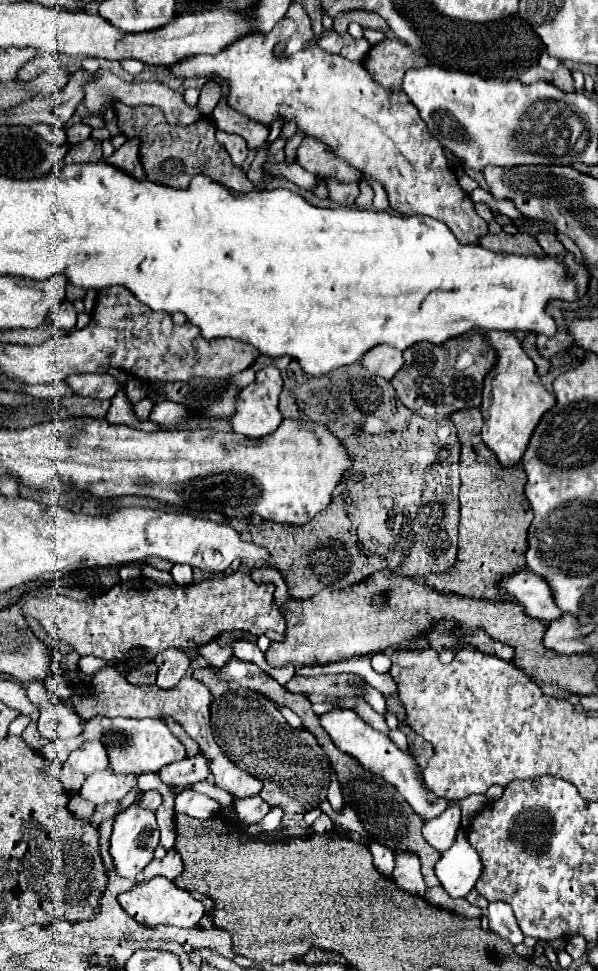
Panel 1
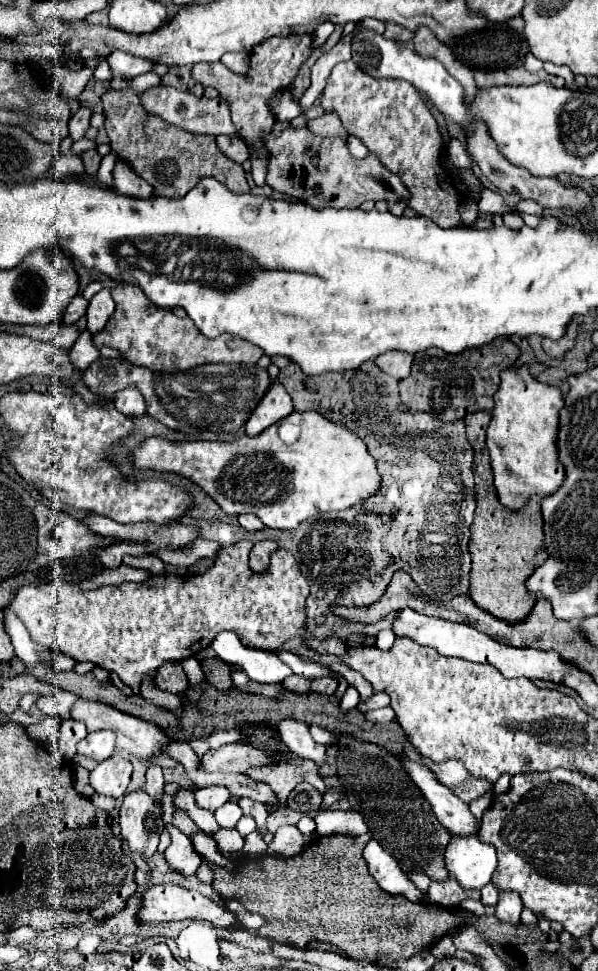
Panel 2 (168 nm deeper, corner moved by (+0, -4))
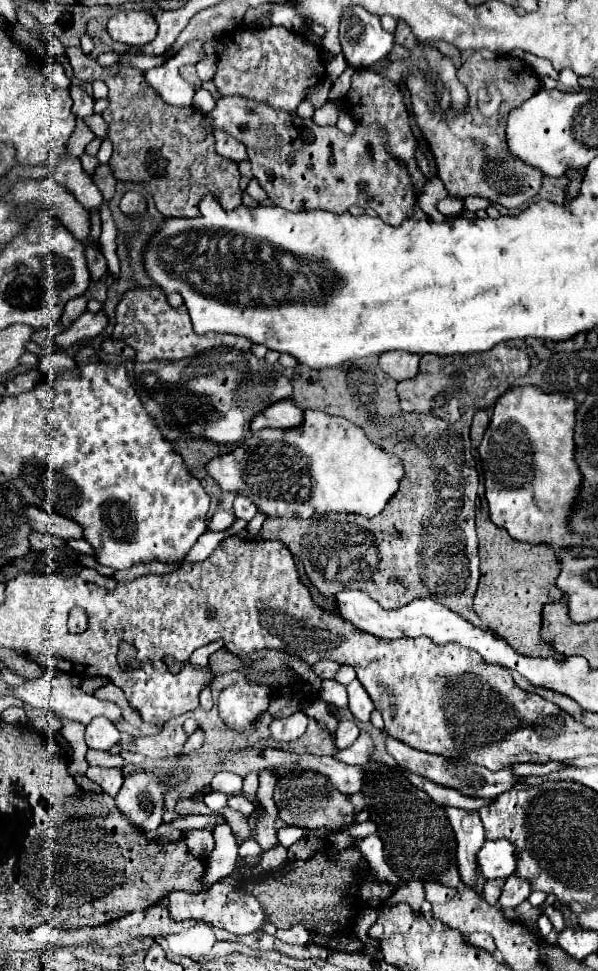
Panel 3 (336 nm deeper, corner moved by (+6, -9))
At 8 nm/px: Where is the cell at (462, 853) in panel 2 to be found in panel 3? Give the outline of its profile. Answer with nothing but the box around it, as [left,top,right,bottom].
[477,839,515,879]

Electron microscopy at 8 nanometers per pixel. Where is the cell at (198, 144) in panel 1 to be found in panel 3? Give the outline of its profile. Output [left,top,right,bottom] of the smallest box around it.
[67,47,241,217]

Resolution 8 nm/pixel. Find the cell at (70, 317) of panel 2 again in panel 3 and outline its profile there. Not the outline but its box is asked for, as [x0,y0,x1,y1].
[61,297,87,327]

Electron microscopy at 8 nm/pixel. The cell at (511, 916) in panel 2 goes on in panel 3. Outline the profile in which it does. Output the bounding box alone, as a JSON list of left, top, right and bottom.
[499,875,531,911]

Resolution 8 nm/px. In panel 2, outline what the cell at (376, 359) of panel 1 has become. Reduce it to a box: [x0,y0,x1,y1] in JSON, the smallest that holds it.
[375,352,415,378]

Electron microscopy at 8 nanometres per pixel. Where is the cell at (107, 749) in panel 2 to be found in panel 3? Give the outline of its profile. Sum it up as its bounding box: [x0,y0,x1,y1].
[85,717,119,751]

